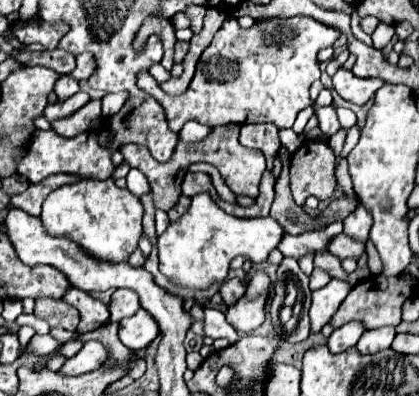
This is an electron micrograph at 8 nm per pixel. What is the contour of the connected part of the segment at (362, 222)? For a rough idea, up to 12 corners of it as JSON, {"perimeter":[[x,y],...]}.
{"perimeter":[[358,206],[344,220],[344,234],[358,242],[370,236],[372,218]]}

